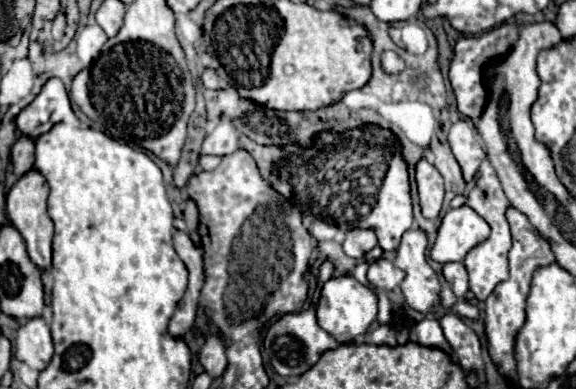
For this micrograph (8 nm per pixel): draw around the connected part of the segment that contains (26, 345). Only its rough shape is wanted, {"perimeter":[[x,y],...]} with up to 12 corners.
{"perimeter":[[28,320],[16,336],[16,358],[42,372],[52,360],[50,326]]}

